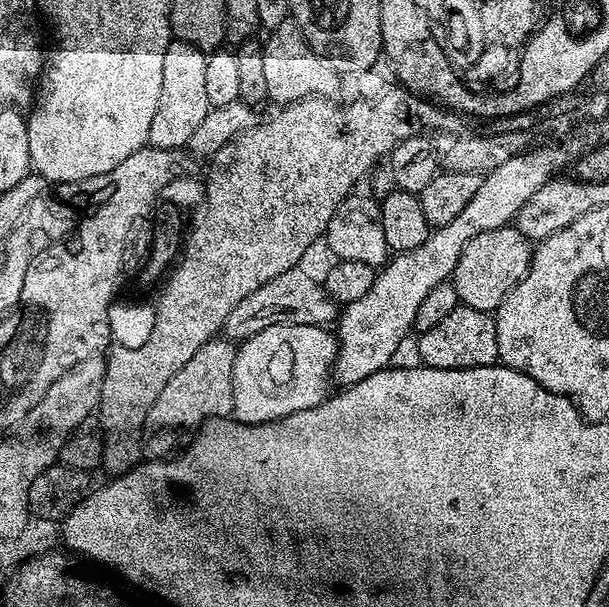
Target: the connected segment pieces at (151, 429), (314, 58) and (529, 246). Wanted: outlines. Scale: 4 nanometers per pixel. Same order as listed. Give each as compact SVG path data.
M210 339L200 347L198 354L190 358L190 362L186 362L186 366L182 366L182 370L178 370L178 374L174 374L174 378L170 378L170 382L166 382L166 386L162 386L162 394L158 394L154 406L150 406L146 414L144 427L146 448L149 453L152 452L153 457L171 457L189 439L190 433L204 421L231 413L236 349L237 345L231 339Z
M291 18L282 22L282 26L267 33L268 40L263 41L263 70L266 78L267 99L273 101L279 96L284 98L303 98L305 96L335 97L340 92L341 71L334 61L326 58L312 46L304 36L298 22Z
M515 226L486 230L470 238L450 277L460 304L466 308L495 313L506 294L510 294L512 287L528 272L533 251L533 241L526 239Z

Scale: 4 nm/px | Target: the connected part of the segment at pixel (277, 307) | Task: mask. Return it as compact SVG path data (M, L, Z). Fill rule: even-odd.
M304 266L286 270L286 274L278 274L270 278L264 286L258 286L254 294L246 294L234 310L226 318L222 329L225 337L233 341L249 340L258 330L266 330L266 326L279 324L319 324L328 326L337 319L338 303L319 279L315 280Z

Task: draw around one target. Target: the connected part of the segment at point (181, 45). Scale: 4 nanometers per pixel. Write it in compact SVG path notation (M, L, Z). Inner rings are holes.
M173 39L163 60L162 94L159 95L158 110L154 110L150 125L148 144L154 148L183 149L190 142L190 134L206 118L210 107L206 98L206 62L208 56L199 48L190 46L185 40Z

